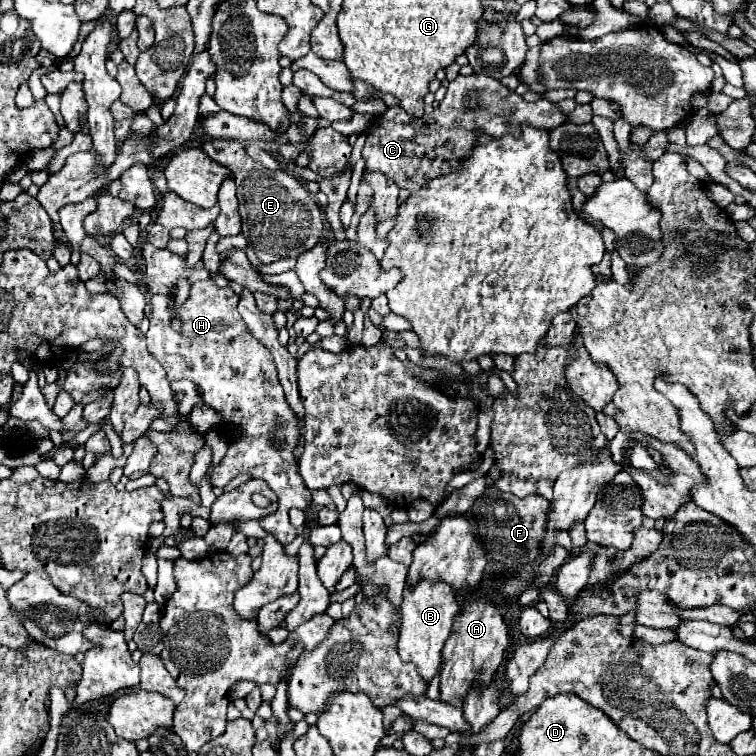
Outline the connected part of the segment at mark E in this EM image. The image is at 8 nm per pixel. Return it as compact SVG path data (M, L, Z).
M205 139L199 143L199 149L235 173L239 213L243 221L241 235L249 241L249 247L253 247L261 263L269 265L285 257L297 257L321 241L325 231L323 209L315 203L313 193L309 193L299 179L285 171L269 171L261 163L253 161L247 155L245 141Z

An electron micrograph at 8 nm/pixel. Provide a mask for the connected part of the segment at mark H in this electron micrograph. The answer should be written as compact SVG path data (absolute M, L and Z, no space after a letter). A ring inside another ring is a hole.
M211 279L193 283L189 299L181 307L175 307L175 309L169 309L171 303L165 295L153 295L151 297L151 327L145 335L147 337L147 349L167 371L169 383L179 381L179 379L191 379L199 387L203 401L223 415L225 427L243 429L245 435L241 439L233 439L229 443L227 455L213 469L211 483L213 483L213 487L223 487L225 483L229 483L239 473L251 473L253 477L263 479L277 493L279 509L275 511L275 515L263 517L259 523L267 533L271 533L283 545L287 545L295 539L295 527L289 523L287 511L291 507L305 509L311 503L311 491L305 487L301 475L297 473L297 461L293 457L295 445L297 445L299 435L301 435L299 421L295 421L295 415L291 415L291 409L283 397L283 389L281 389L279 379L277 379L275 361L273 361L269 349L249 333L247 325L243 323L243 319L237 311L237 303L239 303L239 297L235 295L235 291L231 287L217 287ZM173 319L181 321L181 333L171 327Z

